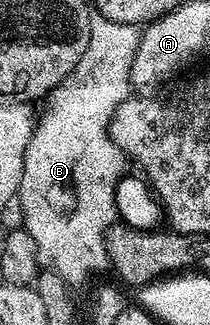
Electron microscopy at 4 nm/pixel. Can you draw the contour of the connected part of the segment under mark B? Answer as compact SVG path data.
M95 16L90 22L90 38L88 39L88 47L84 51L84 55L80 59L80 63L74 69L74 72L54 90L49 98L50 110L46 114L41 114L40 120L35 124L34 134L26 148L26 155L22 159L22 181L18 184L18 192L16 194L17 204L22 204L22 221L21 224L30 232L32 239L36 239L36 247L38 248L38 256L51 270L54 270L66 281L70 287L76 287L89 273L98 273L104 270L110 264L110 257L106 254L106 232L109 231L111 225L115 224L118 217L118 209L116 203L116 189L118 181L124 176L122 168L128 165L128 158L122 152L122 148L114 142L112 136L112 122L115 113L122 108L127 99L132 95L132 82L130 79L130 68L132 67L132 59L134 53L138 50L138 39L140 33L133 25L121 25L115 21L109 21L100 16Z

